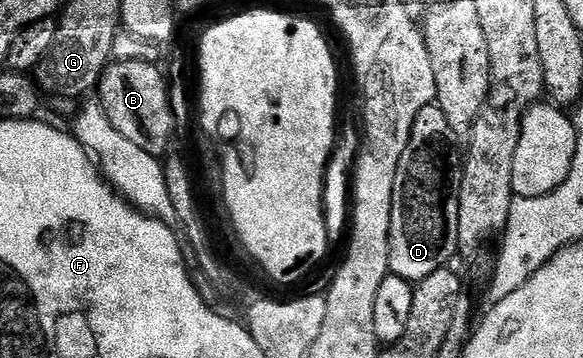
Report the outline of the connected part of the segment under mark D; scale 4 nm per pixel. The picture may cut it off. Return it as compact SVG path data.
M438 106L426 107L416 117L404 157L396 165L396 185L392 189L392 217L390 218L390 274L406 279L412 285L424 281L431 273L447 266L453 255L459 254L458 226L460 205L458 185L460 182L460 155L454 152L456 136L448 125L448 117Z

